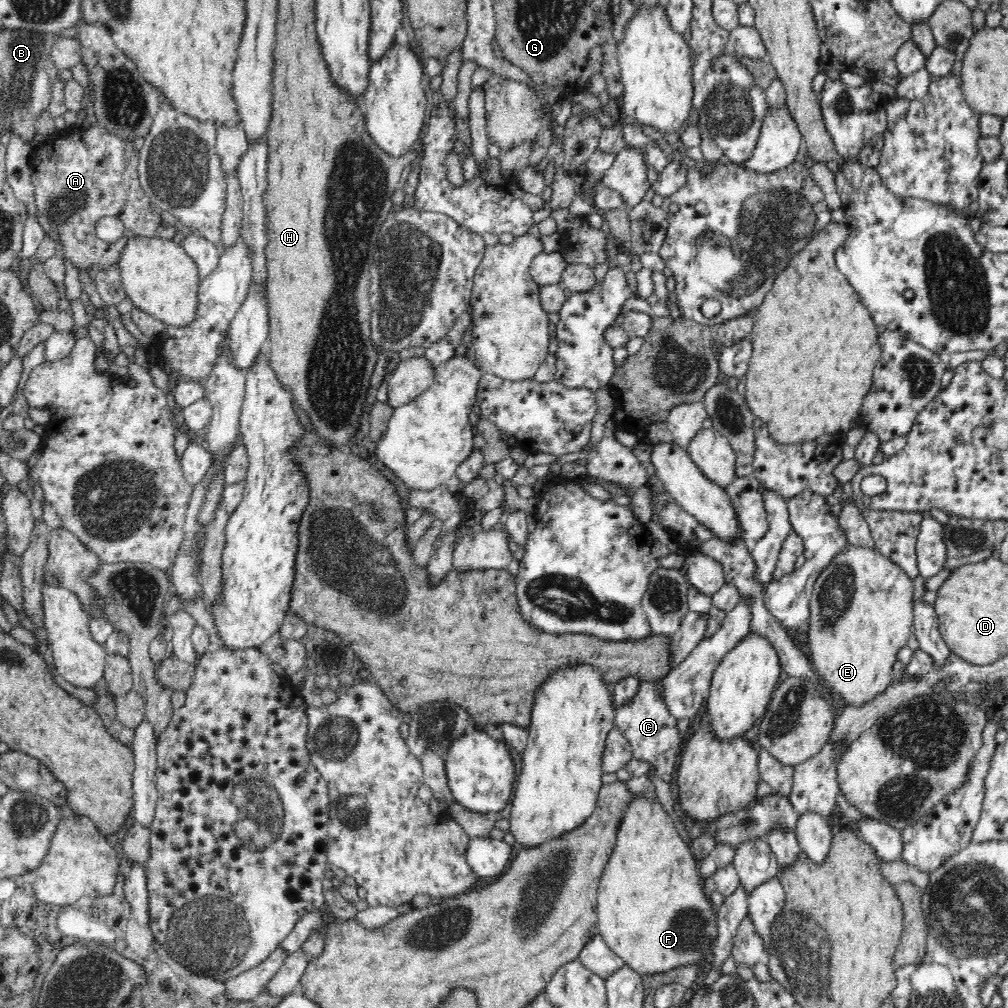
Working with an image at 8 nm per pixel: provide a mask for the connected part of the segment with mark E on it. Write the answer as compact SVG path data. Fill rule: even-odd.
M849 544L843 551L839 552L838 556L828 564L828 568L818 576L810 599L810 616L808 624L806 624L806 633L808 643L810 645L811 659L814 663L817 675L821 679L822 684L828 689L831 694L839 699L841 706L860 707L867 702L874 700L880 693L883 693L890 684L892 684L893 671L892 666L897 660L898 651L904 647L909 639L914 636L913 631L913 604L914 604L914 583L911 577L898 565L895 564L890 558L882 556L876 547L856 547Z

